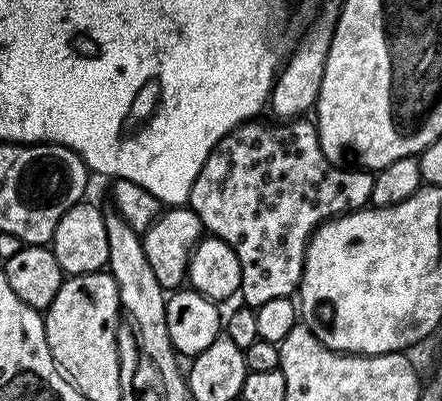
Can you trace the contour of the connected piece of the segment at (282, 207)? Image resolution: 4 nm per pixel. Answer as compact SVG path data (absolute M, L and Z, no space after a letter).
M247 121L228 133L208 153L204 169L192 185L188 204L200 217L203 228L213 238L224 241L236 253L242 270L240 299L247 307L257 309L264 301L276 297L291 298L302 283L306 260L306 246L321 223L370 203L374 175L366 169L351 169L328 161L318 140L318 129L313 122L279 122L278 127L265 127L262 121Z

